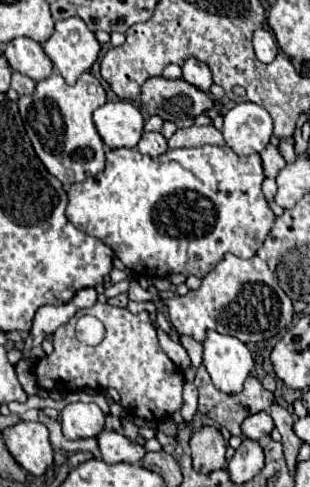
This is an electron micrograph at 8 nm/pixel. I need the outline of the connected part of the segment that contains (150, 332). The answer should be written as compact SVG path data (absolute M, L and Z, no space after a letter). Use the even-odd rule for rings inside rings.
M95 302L91 308L79 310L65 326L53 334L53 346L53 354L37 360L35 364L37 384L45 390L63 392L65 388L67 392L75 392L81 388L111 386L119 392L119 404L125 410L133 410L133 416L147 422L163 422L183 406L183 372L157 344L157 332L149 312L131 314L127 308ZM81 314L101 318L107 330L101 344L89 346L77 340L75 324Z

